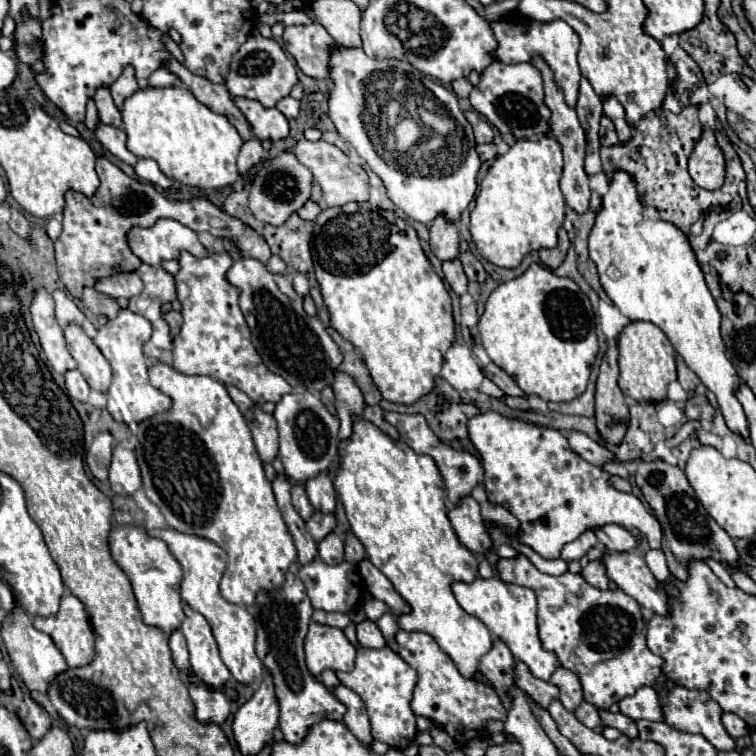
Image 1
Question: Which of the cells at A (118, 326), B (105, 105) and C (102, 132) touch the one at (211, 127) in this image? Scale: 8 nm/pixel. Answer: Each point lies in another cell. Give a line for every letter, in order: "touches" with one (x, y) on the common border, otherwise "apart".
A: apart
B: touches (122, 118)
C: touches (127, 145)

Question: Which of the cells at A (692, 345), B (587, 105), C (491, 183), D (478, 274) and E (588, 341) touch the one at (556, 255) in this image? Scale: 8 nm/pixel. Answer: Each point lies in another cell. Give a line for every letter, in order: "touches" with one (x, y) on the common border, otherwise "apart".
A: apart
B: apart
C: touches (556, 244)
D: apart
E: touches (546, 266)

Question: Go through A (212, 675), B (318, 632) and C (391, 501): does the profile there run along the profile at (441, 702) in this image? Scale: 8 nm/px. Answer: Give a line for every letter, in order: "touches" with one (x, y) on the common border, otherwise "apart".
A: apart
B: apart
C: touches (440, 649)

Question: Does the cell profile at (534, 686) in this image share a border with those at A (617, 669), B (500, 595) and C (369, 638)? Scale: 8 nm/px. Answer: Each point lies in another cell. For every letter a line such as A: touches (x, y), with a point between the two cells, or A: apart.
A: apart
B: touches (530, 672)
C: apart

